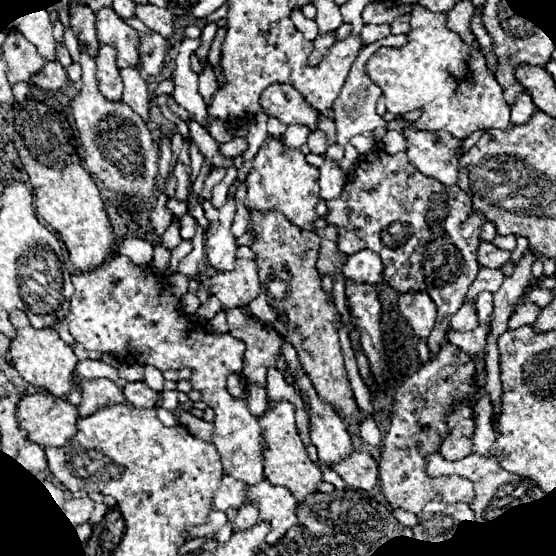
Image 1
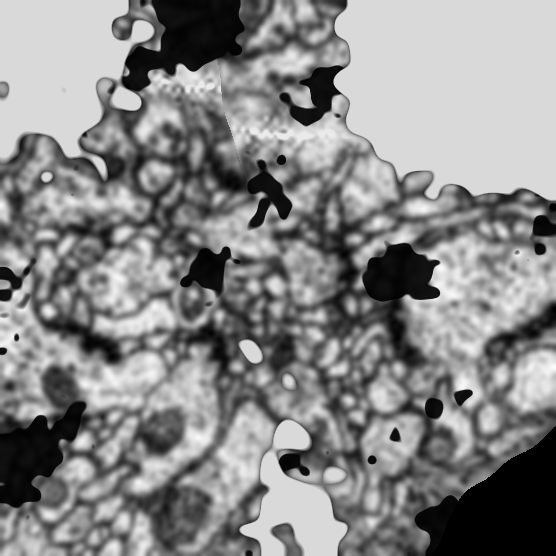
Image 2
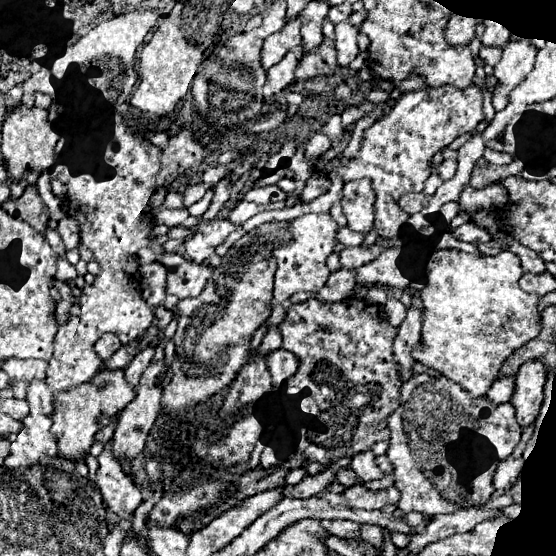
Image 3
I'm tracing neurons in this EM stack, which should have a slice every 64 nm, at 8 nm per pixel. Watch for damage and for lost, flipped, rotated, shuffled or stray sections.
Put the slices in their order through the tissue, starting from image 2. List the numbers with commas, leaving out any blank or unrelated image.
2, 1, 3

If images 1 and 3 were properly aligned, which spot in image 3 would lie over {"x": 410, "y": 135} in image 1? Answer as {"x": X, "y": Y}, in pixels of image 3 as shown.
{"x": 414, "y": 324}

